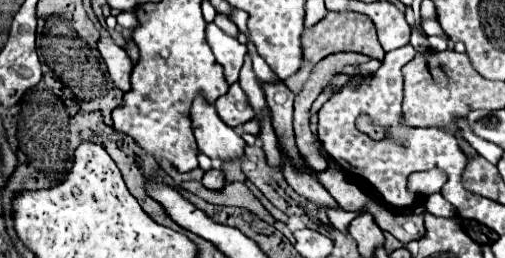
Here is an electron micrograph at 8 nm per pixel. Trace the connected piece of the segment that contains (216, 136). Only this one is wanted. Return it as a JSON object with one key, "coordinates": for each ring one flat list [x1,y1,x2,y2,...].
{"coordinates":[[200,95,192,105,192,127,198,149,210,159,236,161,244,155,244,139,228,127,216,113,214,105,206,103]]}

